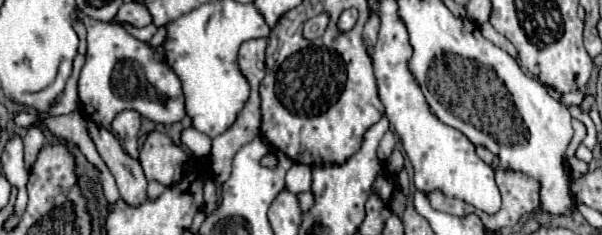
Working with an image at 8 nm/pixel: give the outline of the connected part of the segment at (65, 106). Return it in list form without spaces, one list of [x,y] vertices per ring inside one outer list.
[[[78,53],[76,59],[74,59],[74,69],[72,69],[72,75],[70,75],[70,79],[68,79],[68,83],[66,83],[64,93],[60,95],[58,103],[56,103],[48,113],[42,113],[42,115],[40,115],[40,119],[46,119],[46,117],[50,117],[50,115],[72,113],[72,111],[78,109],[78,103],[80,103],[80,101],[78,101],[78,87],[76,87],[76,83],[78,83],[78,75],[80,75],[82,65],[84,65],[84,55]]]

